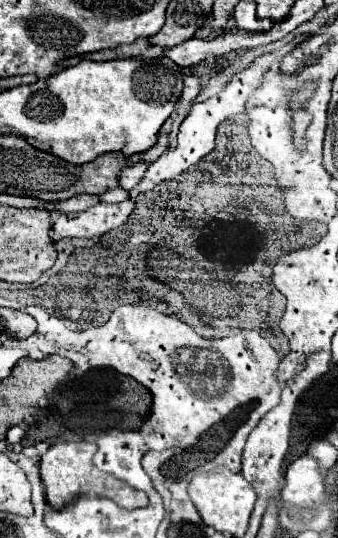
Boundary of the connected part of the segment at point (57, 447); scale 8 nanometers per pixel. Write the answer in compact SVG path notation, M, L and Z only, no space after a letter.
M58 442L58 444L52 444L48 448L48 452L40 458L40 476L42 476L44 488L46 488L46 500L54 510L62 508L64 504L68 504L68 500L72 500L78 494L104 496L128 510L142 508L148 504L148 496L144 492L134 490L132 486L124 484L122 480L114 478L112 474L100 472L92 464L92 456L94 456L94 444L90 444L90 442Z

